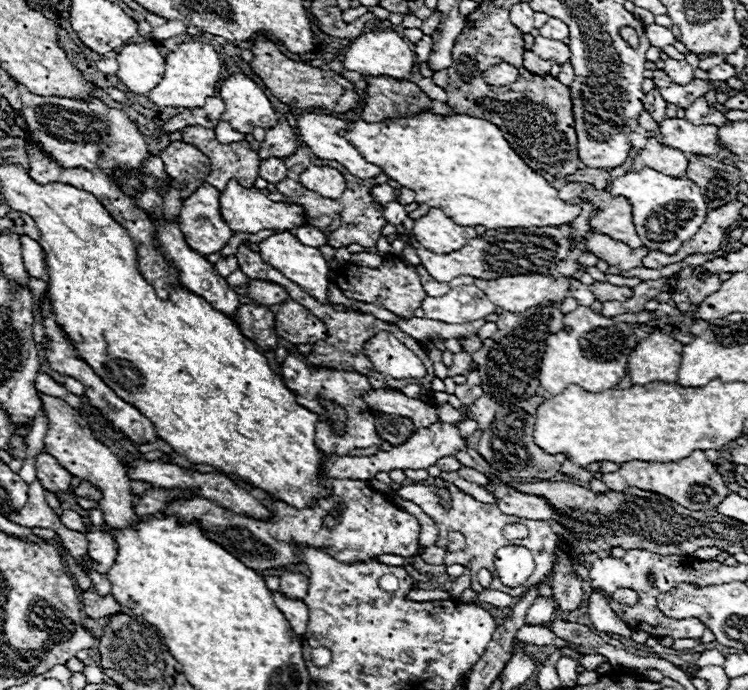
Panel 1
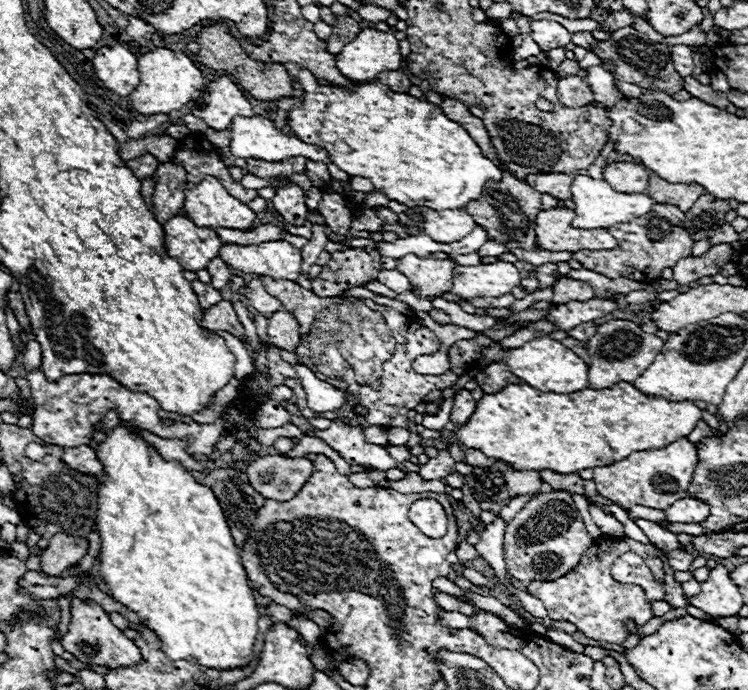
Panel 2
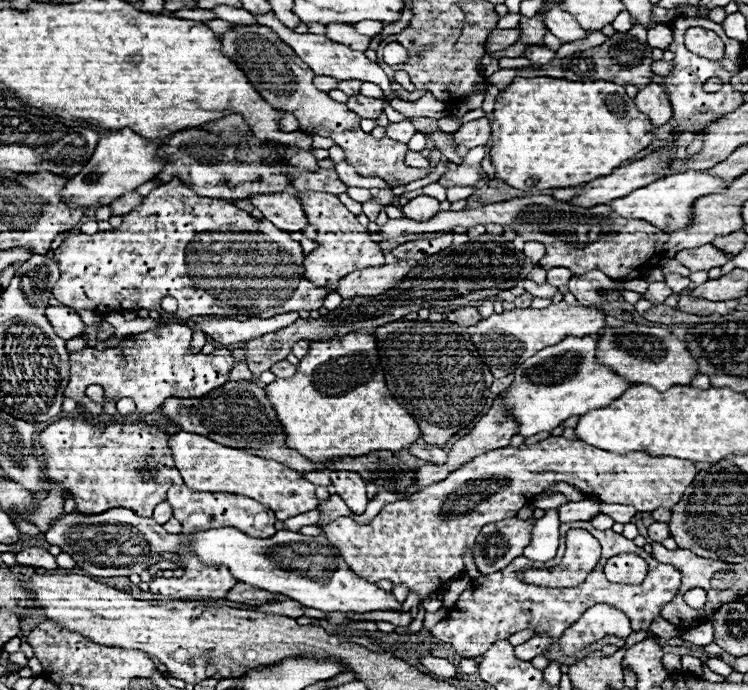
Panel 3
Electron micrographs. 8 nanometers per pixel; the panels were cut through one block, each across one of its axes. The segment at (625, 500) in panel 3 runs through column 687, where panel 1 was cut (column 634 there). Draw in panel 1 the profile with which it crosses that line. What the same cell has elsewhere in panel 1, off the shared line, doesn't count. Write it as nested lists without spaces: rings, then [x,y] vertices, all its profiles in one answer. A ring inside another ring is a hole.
[[[694,450],[694,454],[678,462],[624,462],[620,470],[602,474],[602,482],[614,492],[624,492],[626,488],[640,488],[646,492],[656,492],[678,502],[680,506],[686,506],[688,510],[716,508],[722,502],[722,498],[730,494],[730,490],[724,486],[722,476],[714,470],[712,462],[708,462],[702,450]]]

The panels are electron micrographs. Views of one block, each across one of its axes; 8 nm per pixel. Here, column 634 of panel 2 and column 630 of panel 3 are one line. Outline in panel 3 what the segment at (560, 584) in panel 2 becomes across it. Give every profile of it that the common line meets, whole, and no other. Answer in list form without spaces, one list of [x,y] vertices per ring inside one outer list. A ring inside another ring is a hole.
[[[576,522],[576,528],[584,528],[590,534],[596,536],[596,540],[602,546],[602,558],[598,566],[588,574],[588,578],[574,588],[540,588],[532,584],[524,584],[516,578],[516,572],[510,572],[510,566],[504,570],[498,570],[496,574],[486,574],[474,578],[468,588],[460,594],[458,602],[452,606],[452,610],[446,614],[444,620],[440,620],[436,626],[430,628],[430,632],[450,644],[462,658],[476,658],[482,656],[492,642],[506,640],[518,630],[524,628],[536,628],[538,632],[546,632],[552,638],[552,648],[548,652],[550,662],[560,662],[560,664],[574,664],[586,654],[576,654],[576,656],[564,656],[558,648],[560,636],[570,628],[590,606],[596,604],[608,604],[618,610],[622,610],[630,622],[632,630],[648,630],[650,622],[660,616],[660,606],[664,602],[670,602],[678,590],[680,590],[680,572],[674,566],[656,562],[650,554],[646,554],[642,548],[638,548],[632,540],[626,540],[622,534],[616,534],[612,530],[598,530],[590,522]],[[622,552],[632,552],[638,554],[640,558],[646,560],[648,564],[648,574],[646,580],[640,586],[624,586],[624,584],[612,584],[606,580],[602,568],[608,558],[622,554]]]

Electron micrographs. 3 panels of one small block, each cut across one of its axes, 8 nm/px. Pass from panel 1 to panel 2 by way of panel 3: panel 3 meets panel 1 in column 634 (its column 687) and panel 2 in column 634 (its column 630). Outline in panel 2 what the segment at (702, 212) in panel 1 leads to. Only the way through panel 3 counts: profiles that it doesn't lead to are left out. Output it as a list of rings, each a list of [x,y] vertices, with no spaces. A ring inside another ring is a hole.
[[[574,176],[572,182],[572,200],[576,204],[574,212],[576,212],[576,220],[574,226],[576,228],[610,228],[616,222],[630,222],[642,214],[648,214],[652,210],[652,206],[656,204],[650,196],[646,194],[626,194],[626,192],[618,192],[614,190],[608,182],[604,180],[594,180],[590,176]]]

